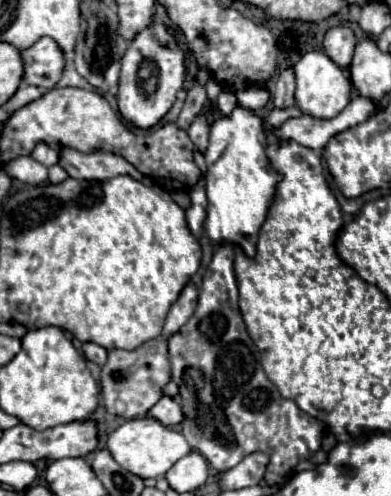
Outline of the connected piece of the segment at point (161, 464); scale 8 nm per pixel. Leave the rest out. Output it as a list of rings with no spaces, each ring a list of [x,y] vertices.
[[[152,416],[134,418],[134,420],[124,422],[118,430],[114,430],[108,436],[106,446],[112,452],[114,460],[122,468],[130,470],[132,474],[136,474],[140,478],[158,478],[158,476],[164,476],[172,468],[174,462],[178,462],[182,456],[186,456],[192,450],[188,440],[178,430],[162,426]]]

